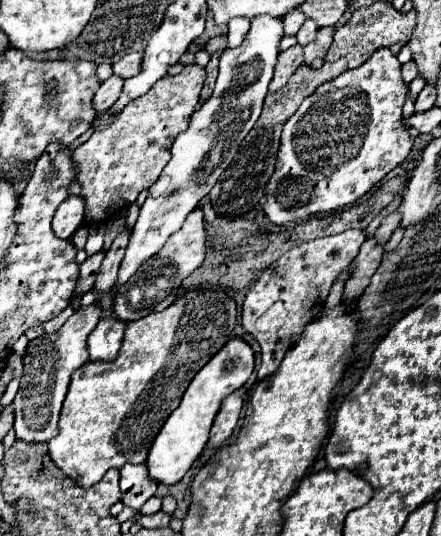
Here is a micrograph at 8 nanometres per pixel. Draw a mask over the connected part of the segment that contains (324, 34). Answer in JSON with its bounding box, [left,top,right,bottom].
[305,27,335,65]

